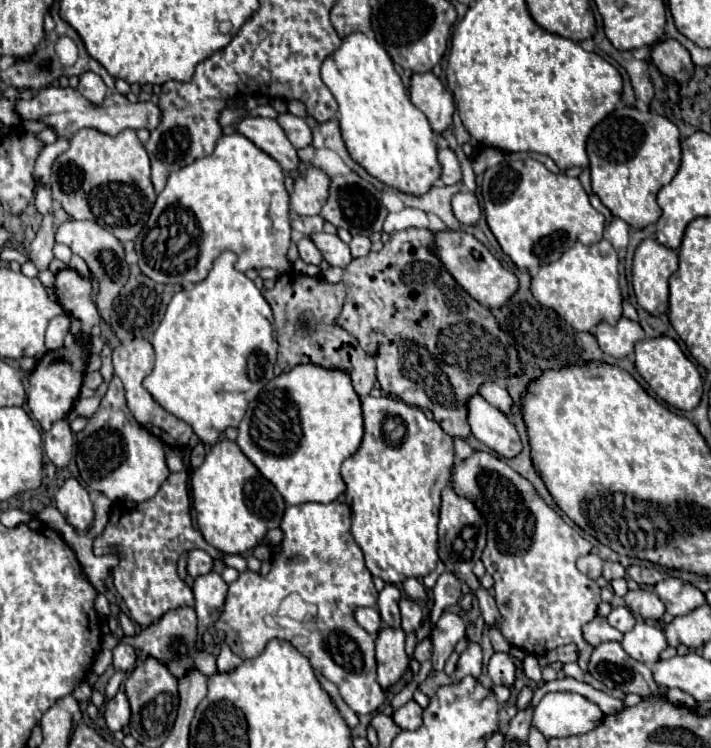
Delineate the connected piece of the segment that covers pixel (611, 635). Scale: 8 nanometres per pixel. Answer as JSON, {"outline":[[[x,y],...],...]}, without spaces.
{"outline":[[[594,617],[590,623],[586,623],[582,629],[582,635],[592,647],[606,643],[606,641],[622,641],[622,633],[610,627],[604,617]]]}

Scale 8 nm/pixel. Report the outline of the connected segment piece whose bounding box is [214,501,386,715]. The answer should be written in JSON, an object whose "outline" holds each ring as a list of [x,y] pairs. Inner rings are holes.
{"outline":[[[334,501],[334,503],[302,503],[302,505],[296,505],[296,507],[288,507],[286,513],[284,513],[284,519],[282,519],[282,523],[280,523],[280,529],[284,531],[282,551],[280,551],[278,555],[272,557],[272,569],[270,569],[270,573],[268,573],[268,575],[260,575],[260,573],[254,573],[254,571],[250,571],[250,569],[242,571],[240,577],[238,577],[234,583],[228,585],[226,603],[224,603],[224,609],[222,609],[220,617],[218,617],[218,621],[214,623],[214,627],[224,629],[224,633],[226,633],[226,641],[228,641],[230,649],[232,649],[236,655],[240,655],[242,659],[258,657],[258,655],[264,651],[266,643],[268,643],[270,639],[274,639],[274,637],[276,637],[276,639],[286,639],[286,641],[290,641],[290,643],[292,643],[292,645],[294,645],[304,657],[308,657],[308,661],[310,661],[310,665],[312,665],[314,669],[318,669],[328,681],[332,681],[332,683],[338,687],[342,699],[348,703],[348,707],[350,707],[352,711],[356,711],[358,715],[370,715],[370,713],[376,713],[378,707],[384,703],[386,693],[384,693],[384,689],[382,689],[382,687],[378,685],[378,681],[376,681],[374,639],[372,639],[370,633],[366,633],[366,631],[356,623],[356,619],[354,619],[354,609],[356,609],[356,607],[376,607],[378,591],[376,591],[376,587],[374,587],[374,583],[372,583],[372,575],[370,575],[370,571],[368,571],[366,565],[364,565],[364,557],[362,557],[360,547],[358,547],[356,541],[352,539],[352,533],[350,533],[350,507],[348,507],[346,503],[338,503],[338,501]]]}

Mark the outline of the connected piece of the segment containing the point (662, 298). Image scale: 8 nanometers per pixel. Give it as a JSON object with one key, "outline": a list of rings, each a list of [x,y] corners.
{"outline":[[[644,239],[632,261],[632,287],[638,305],[650,315],[668,311],[668,279],[678,269],[676,251]]]}

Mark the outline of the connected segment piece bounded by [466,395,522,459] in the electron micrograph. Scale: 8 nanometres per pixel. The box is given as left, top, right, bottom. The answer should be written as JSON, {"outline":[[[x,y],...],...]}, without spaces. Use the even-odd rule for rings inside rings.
{"outline":[[[472,395],[468,399],[468,427],[476,439],[488,445],[498,455],[510,459],[520,453],[520,437],[516,427],[508,421],[508,417],[492,407],[480,395]]]}

